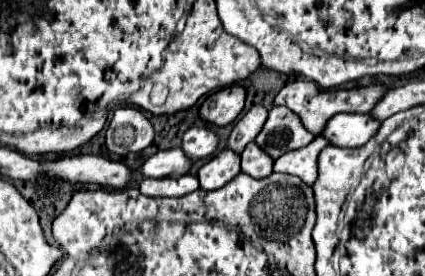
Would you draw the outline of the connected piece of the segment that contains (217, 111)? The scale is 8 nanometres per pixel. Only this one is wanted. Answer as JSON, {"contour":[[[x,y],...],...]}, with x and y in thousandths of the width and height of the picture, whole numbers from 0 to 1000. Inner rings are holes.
{"contour":[[[539,312],[492,341],[468,406],[478,435],[511,457],[529,457],[544,449],[567,413],[572,384],[576,384],[576,319]]]}

